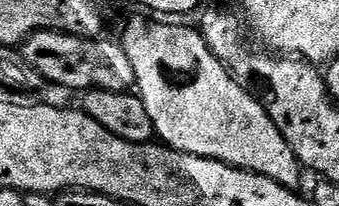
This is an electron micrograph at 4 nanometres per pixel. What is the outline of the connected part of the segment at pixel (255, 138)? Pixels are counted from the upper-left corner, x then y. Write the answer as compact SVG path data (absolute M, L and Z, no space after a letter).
M134 18L126 27L122 30L122 38L120 37L120 45L122 51L128 56L128 60L132 64L134 69L134 85L136 87L136 93L139 98L144 100L144 109L148 111L148 116L152 119L154 125L154 132L157 141L163 146L169 146L172 150L179 150L185 154L191 154L192 156L200 156L201 158L211 158L217 162L223 162L229 166L235 166L237 170L250 170L254 174L259 174L265 178L270 178L274 182L279 182L282 186L287 188L297 187L297 182L301 180L302 174L304 174L304 167L301 162L298 161L297 156L294 154L292 148L286 142L284 136L280 132L280 128L272 121L269 116L267 107L261 102L258 103L244 87L243 84L233 73L226 69L224 63L222 63L217 56L213 54L208 48L208 44L202 39L201 34L195 27L190 26L173 26L173 21L170 20L154 20L158 22L149 22L146 18Z

